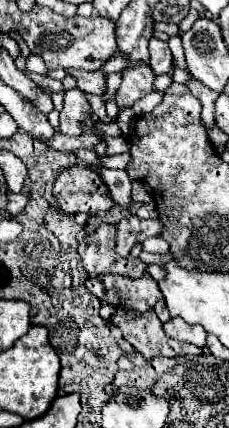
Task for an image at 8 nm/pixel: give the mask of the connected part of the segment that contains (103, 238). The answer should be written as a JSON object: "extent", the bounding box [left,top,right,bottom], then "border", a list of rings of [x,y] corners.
{"extent":[79,224,143,278],"border":[[[101,224],[95,234],[85,236],[79,244],[79,254],[89,276],[123,274],[129,278],[143,276],[143,262],[139,258],[119,258],[115,254],[115,226]]]}

